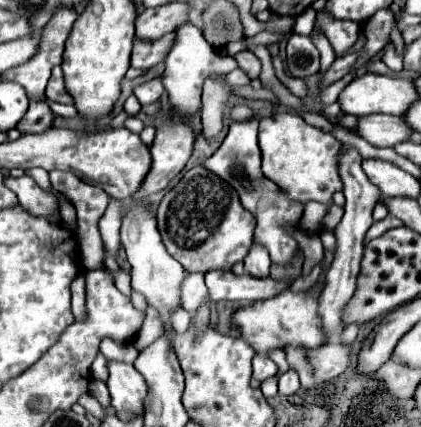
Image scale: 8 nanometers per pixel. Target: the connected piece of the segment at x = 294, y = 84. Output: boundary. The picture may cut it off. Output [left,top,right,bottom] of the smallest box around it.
[272,56,308,98]

